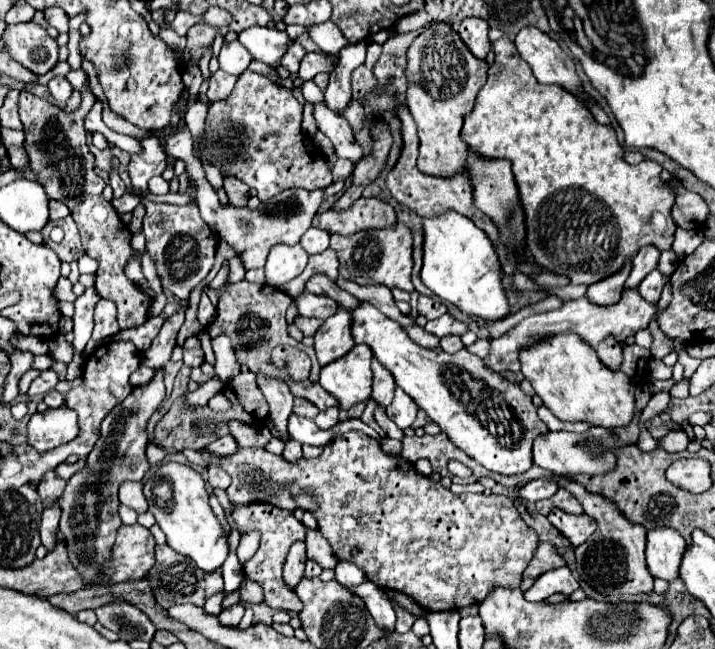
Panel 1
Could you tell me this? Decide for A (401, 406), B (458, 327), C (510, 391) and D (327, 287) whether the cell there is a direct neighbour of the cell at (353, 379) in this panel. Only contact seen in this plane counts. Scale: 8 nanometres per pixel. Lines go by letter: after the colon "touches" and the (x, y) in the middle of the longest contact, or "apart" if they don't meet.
A: apart
B: apart
C: touches (367, 346)
D: apart

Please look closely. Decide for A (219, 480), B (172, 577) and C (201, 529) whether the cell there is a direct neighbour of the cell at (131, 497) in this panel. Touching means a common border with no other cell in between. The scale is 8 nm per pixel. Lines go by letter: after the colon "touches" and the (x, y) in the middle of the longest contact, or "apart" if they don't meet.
A: apart
B: apart
C: touches (145, 497)

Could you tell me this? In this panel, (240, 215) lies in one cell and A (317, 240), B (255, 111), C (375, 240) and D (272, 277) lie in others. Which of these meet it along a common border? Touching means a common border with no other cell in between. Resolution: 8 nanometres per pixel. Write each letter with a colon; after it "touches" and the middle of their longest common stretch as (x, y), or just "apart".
A: touches (303, 234)
B: touches (291, 188)
C: apart
D: touches (276, 245)

